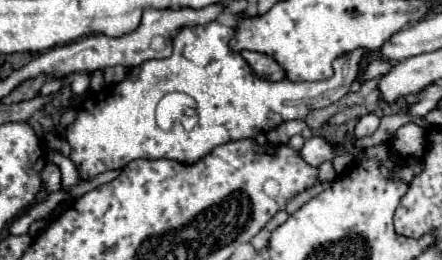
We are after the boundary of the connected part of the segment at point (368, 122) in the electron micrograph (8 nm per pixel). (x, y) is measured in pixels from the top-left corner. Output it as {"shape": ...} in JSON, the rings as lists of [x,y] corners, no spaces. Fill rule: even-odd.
{"shape":[[[374,113],[364,115],[364,117],[362,117],[362,137],[372,135],[372,133],[378,129],[378,123],[380,123],[380,119],[378,119]]]}

